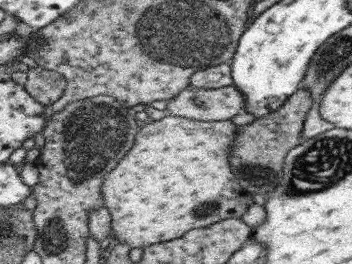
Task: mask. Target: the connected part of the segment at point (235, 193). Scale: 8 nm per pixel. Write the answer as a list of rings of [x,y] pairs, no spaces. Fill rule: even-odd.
[[[171,114],[142,123],[131,148],[112,166],[113,170],[103,176],[100,186],[103,206],[111,218],[109,226],[113,238],[130,248],[146,247],[225,218],[239,219],[249,200],[243,188],[236,185],[228,165],[228,154],[236,143],[236,126],[230,120],[203,122]]]

